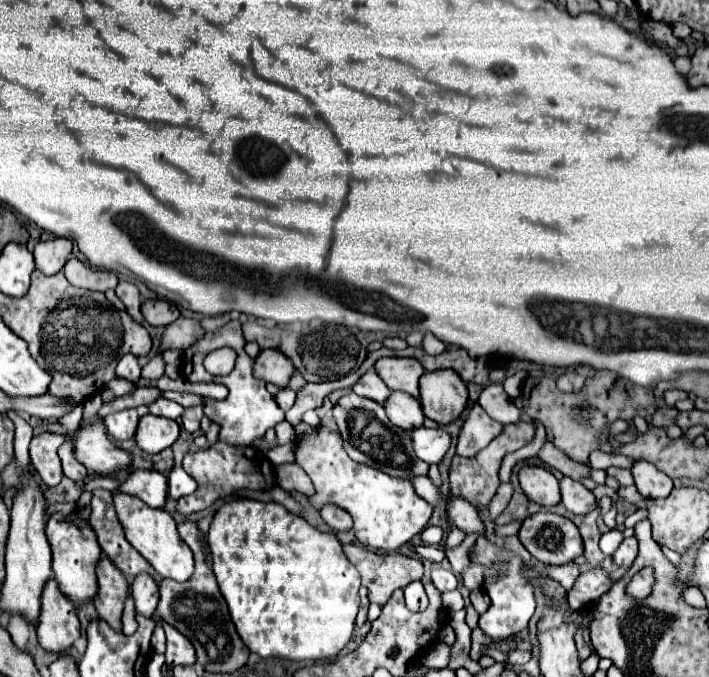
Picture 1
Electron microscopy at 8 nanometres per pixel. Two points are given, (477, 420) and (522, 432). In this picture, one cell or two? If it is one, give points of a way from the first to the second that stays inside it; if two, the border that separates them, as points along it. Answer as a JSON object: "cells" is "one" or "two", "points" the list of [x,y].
{"cells":"two","points":[[456,454],[463,457],[474,457],[503,432],[504,426]]}

